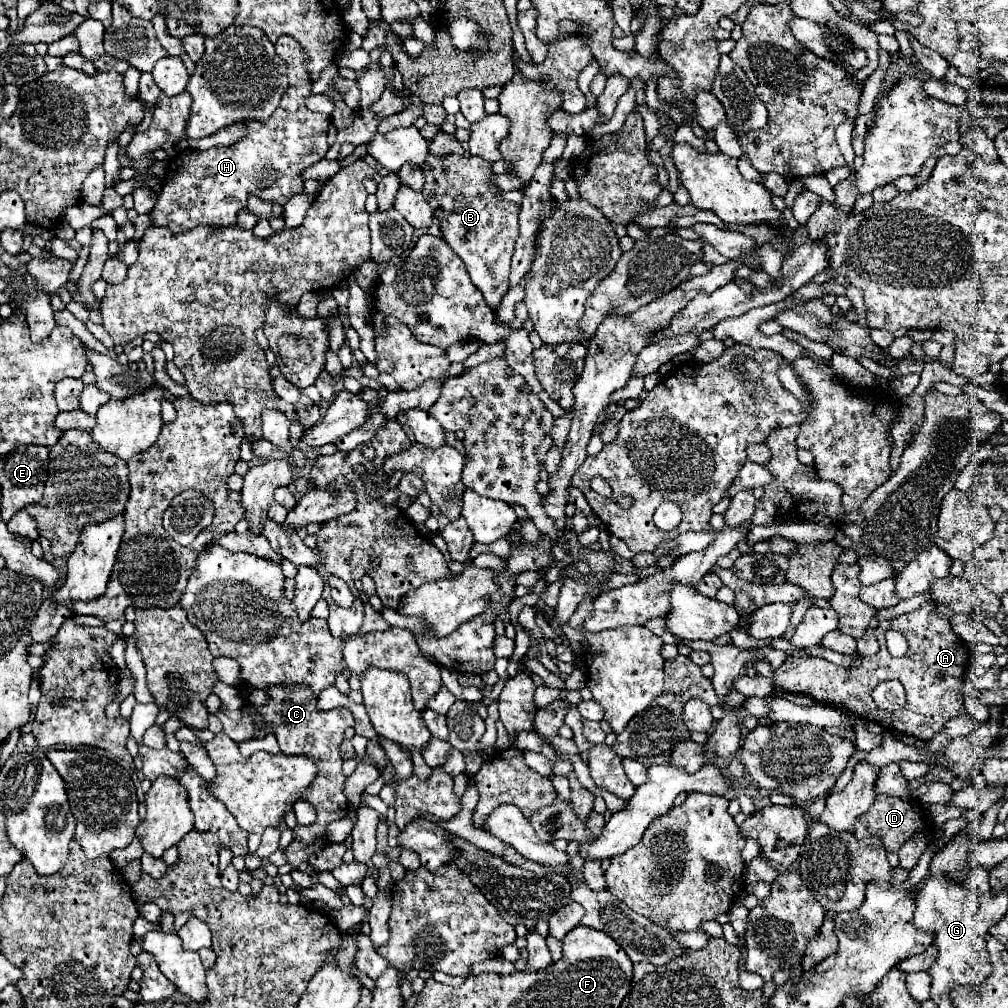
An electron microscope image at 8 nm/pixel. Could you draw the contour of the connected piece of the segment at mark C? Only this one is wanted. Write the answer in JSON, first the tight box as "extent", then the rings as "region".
{"extent":[253,686,353,844],"region":[[[271,686],[267,688],[267,704],[253,710],[255,714],[263,716],[265,722],[265,734],[273,734],[279,742],[281,754],[303,754],[311,758],[317,764],[317,778],[311,786],[303,790],[303,800],[313,804],[317,810],[317,819],[314,825],[299,826],[293,829],[295,838],[303,840],[305,844],[313,842],[319,834],[325,834],[325,824],[333,820],[341,820],[347,816],[347,798],[343,794],[345,776],[341,774],[343,758],[339,754],[339,744],[343,742],[343,732],[353,726],[353,714],[349,708],[337,708],[337,710],[319,710],[315,692],[307,686]]]}

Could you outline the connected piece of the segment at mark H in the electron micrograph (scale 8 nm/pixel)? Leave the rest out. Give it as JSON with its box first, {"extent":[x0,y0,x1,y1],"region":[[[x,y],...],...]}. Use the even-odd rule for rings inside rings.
{"extent":[151,36,331,236],"region":[[[281,36],[275,44],[277,54],[287,62],[287,78],[289,88],[283,94],[277,110],[266,121],[243,119],[237,123],[246,126],[246,135],[233,146],[215,146],[209,150],[183,150],[169,162],[169,172],[165,176],[165,182],[159,192],[159,202],[151,212],[151,224],[153,226],[165,226],[175,236],[179,232],[187,232],[199,224],[221,228],[235,224],[235,216],[239,210],[247,208],[247,198],[251,194],[259,196],[261,200],[269,204],[281,204],[285,206],[287,200],[295,194],[303,192],[303,170],[311,164],[317,164],[329,150],[327,144],[327,128],[331,124],[327,114],[311,112],[305,108],[307,96],[311,96],[311,82],[307,80],[305,70],[305,56],[303,48],[299,48],[297,40],[289,36]]]}

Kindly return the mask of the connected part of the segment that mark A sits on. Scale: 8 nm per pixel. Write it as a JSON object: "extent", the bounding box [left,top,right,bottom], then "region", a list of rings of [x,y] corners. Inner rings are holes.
{"extent":[733,600,971,740],"region":[[[927,600],[917,610],[903,614],[895,620],[885,620],[877,628],[877,640],[881,650],[875,656],[861,658],[861,666],[855,670],[845,670],[841,666],[835,666],[821,658],[793,658],[789,656],[779,670],[773,672],[773,676],[743,676],[737,678],[733,684],[733,690],[741,696],[769,696],[773,688],[789,690],[789,692],[801,692],[813,696],[819,704],[843,704],[843,708],[855,712],[863,720],[873,720],[889,730],[905,732],[909,736],[915,736],[919,740],[931,740],[947,720],[959,716],[965,712],[961,688],[969,670],[971,660],[971,648],[953,632],[951,618],[943,618],[937,614],[937,606]],[[887,630],[899,630],[909,640],[911,648],[905,656],[893,658],[887,650],[885,632]],[[885,680],[899,680],[905,686],[907,692],[907,704],[905,708],[897,712],[885,712],[875,706],[871,692],[879,682]]]}

